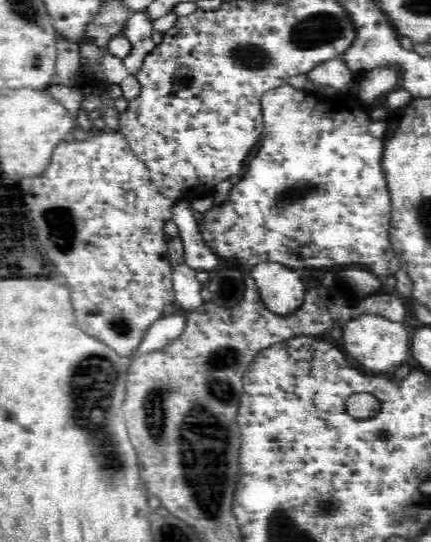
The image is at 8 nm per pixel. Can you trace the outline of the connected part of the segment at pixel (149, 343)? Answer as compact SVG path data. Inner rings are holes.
M181 314L163 315L155 324L148 329L148 334L142 340L139 350L131 357L132 359L153 352L154 349L162 349L175 340L185 329L186 316Z

